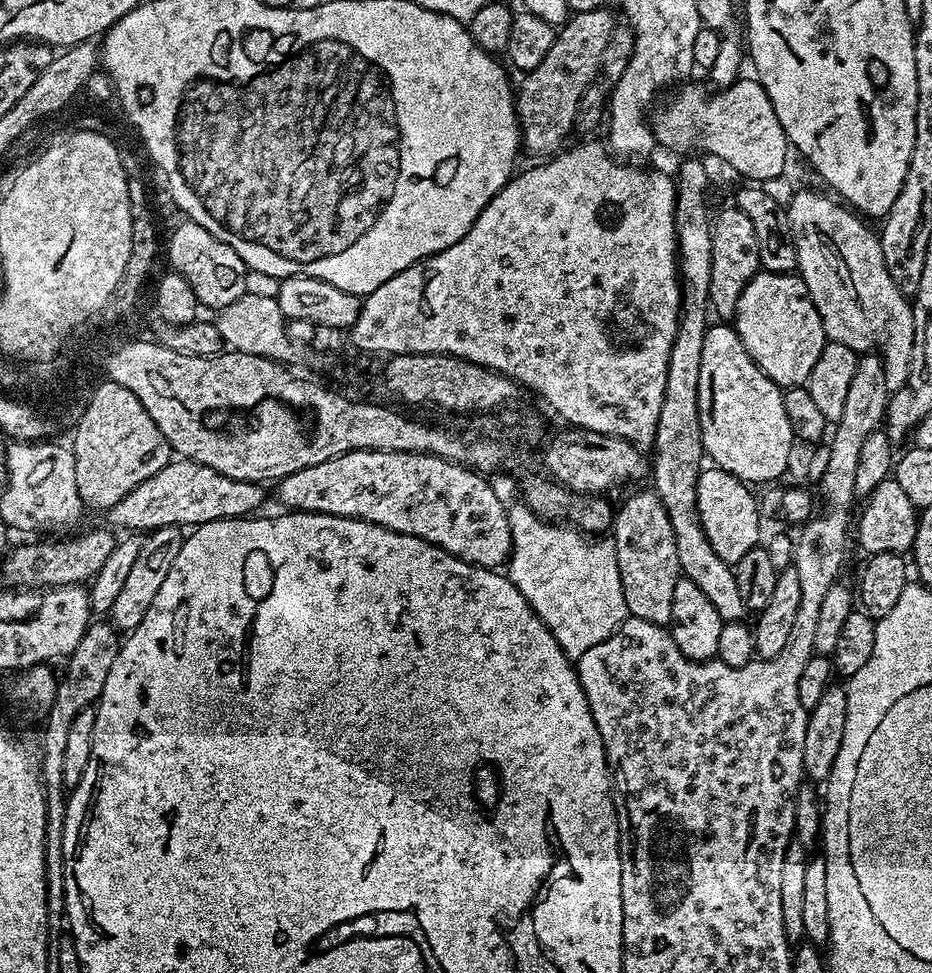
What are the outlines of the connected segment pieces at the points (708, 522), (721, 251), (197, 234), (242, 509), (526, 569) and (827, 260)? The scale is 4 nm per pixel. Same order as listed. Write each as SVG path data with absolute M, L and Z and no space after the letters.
M708 466L698 478L698 514L714 554L735 565L751 548L757 547L760 540L760 508L752 497L753 489L739 480L734 474L715 466Z
M735 206L724 208L711 217L712 225L712 257L710 258L710 290L708 302L713 313L716 312L721 321L728 322L736 315L738 298L742 298L742 290L761 271L759 262L758 237L754 232L750 218Z
M185 219L176 228L171 229L168 240L168 260L173 269L190 282L190 290L194 290L197 305L213 310L230 306L230 302L238 302L246 294L246 274L248 265L238 258L238 254L226 242L214 238L210 230L202 230L194 221Z
M173 458L158 470L158 474L154 474L154 478L146 478L146 482L134 486L122 502L107 509L107 523L113 529L128 528L124 530L144 534L153 528L180 528L184 524L199 526L219 520L248 518L263 509L260 507L264 504L264 488L263 483L255 480L226 478L226 474L210 470L210 466Z
M523 502L508 508L508 521L512 527L512 554L506 565L506 575L514 582L514 586L518 586L522 598L530 602L534 614L542 618L550 634L554 634L558 646L562 646L568 659L575 662L582 654L586 654L586 650L590 650L590 646L606 642L606 638L616 632L616 627L629 617L626 598L622 598L618 558L611 539L585 538L575 527L563 528L563 523L549 522L536 515Z
M798 190L786 205L788 232L790 241L796 248L798 275L806 282L806 290L822 318L825 337L833 344L850 346L858 354L878 350L886 370L888 391L897 392L908 381L910 362L914 354L914 314L909 297L901 291L900 285L890 278L886 270L879 235L873 229L871 232L863 224L865 221L851 207L845 206L831 195L828 196Z

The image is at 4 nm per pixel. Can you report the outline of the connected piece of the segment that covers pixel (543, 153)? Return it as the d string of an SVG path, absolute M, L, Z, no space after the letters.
M602 7L569 15L568 23L563 25L563 27L561 27L556 33L556 37L554 38L554 46L550 46L550 51L546 53L546 58L542 58L542 66L534 66L534 70L530 73L527 73L527 75L521 79L524 81L521 82L520 88L518 84L518 87L515 89L514 99L516 102L516 121L520 123L520 143L525 153L528 151L530 155L536 156L532 158L548 158L553 154L561 151L561 149L563 149L566 144L564 139L566 139L567 136L571 134L572 128L575 129L577 127L576 115L580 109L582 94L588 89L588 87L591 86L591 84L593 84L597 77L601 75L600 63L602 62L602 54L605 53L606 42L610 42L610 34L616 28L618 23L617 17L612 17L608 11L609 9L607 7Z

